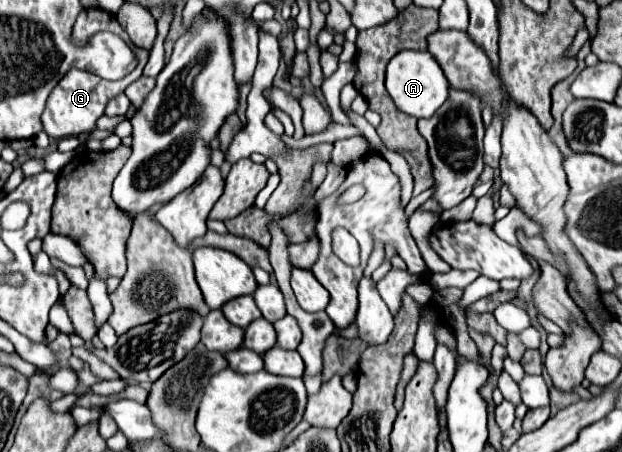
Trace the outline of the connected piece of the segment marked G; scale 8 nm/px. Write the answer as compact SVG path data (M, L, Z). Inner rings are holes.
M137 49L137 61L139 61L137 67L119 81L105 81L105 79L101 79L101 77L97 77L97 75L93 75L89 71L79 71L79 69L69 71L61 79L61 83L57 83L57 87L51 91L51 95L47 99L47 107L45 107L45 111L41 115L43 131L53 139L77 137L79 133L91 133L95 129L95 121L105 111L107 101L121 95L135 79L141 77L147 59L149 59L149 53L145 49Z

